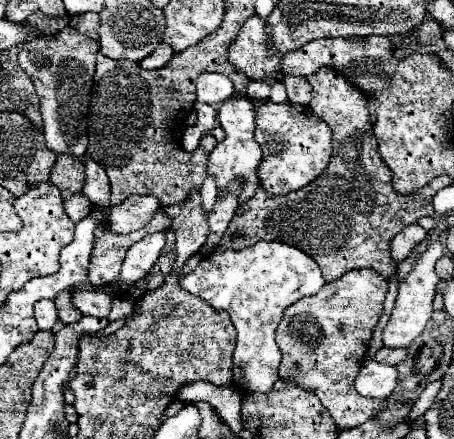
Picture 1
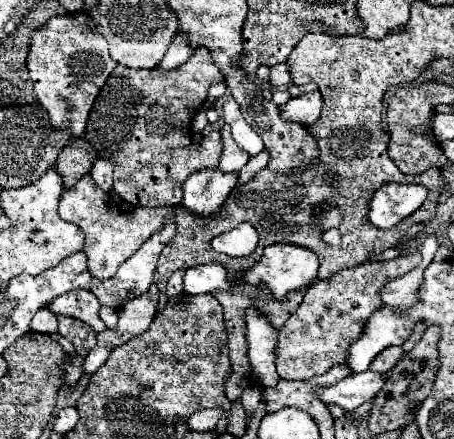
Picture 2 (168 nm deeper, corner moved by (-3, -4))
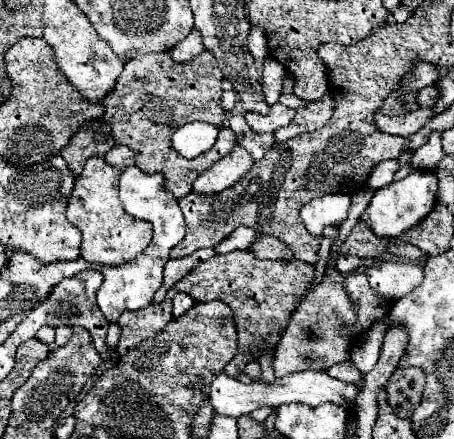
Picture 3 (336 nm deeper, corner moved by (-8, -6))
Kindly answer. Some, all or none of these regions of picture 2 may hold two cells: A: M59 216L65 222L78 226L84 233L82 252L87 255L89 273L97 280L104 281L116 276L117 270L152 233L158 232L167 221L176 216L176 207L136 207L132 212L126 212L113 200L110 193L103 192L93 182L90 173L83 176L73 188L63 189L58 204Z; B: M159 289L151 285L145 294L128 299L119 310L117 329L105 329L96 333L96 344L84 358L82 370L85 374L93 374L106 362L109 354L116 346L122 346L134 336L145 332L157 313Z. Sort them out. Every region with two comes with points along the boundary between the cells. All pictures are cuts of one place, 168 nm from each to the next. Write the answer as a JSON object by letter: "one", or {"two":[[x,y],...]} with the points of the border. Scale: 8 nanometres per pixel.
{"A":"one","B":"one"}

